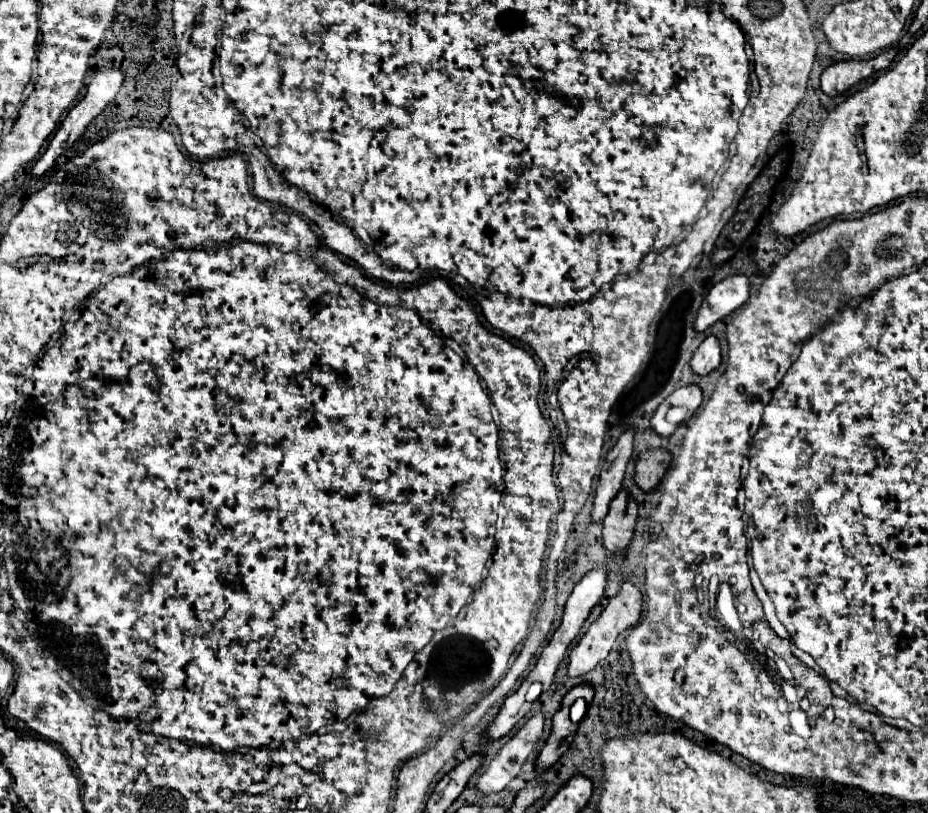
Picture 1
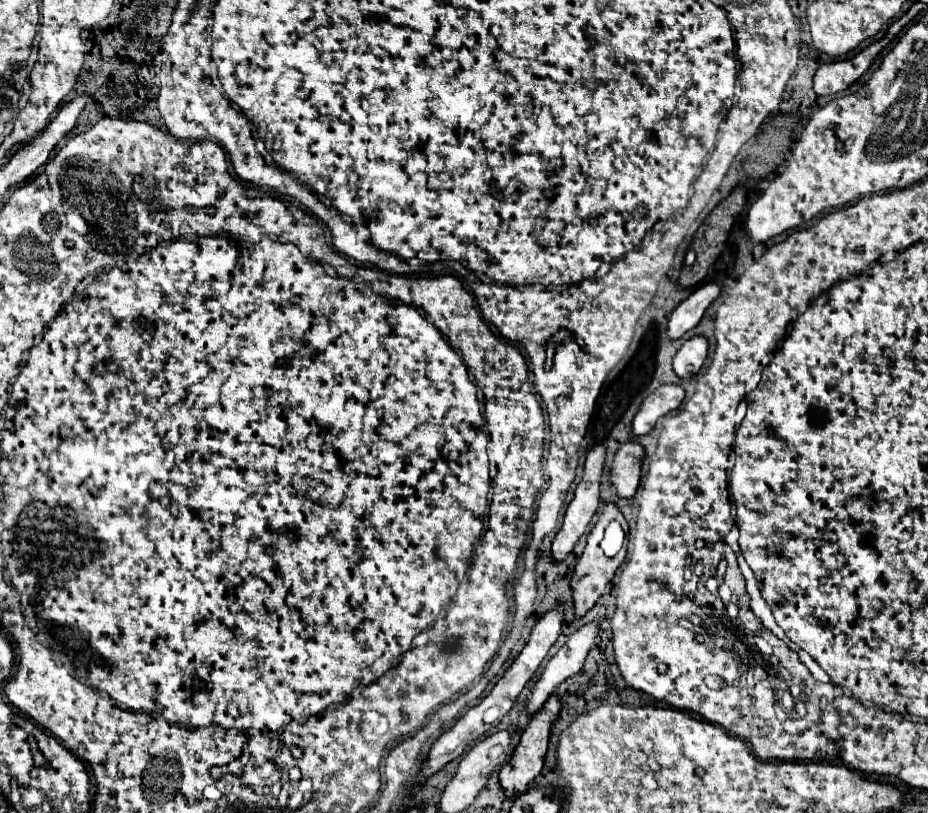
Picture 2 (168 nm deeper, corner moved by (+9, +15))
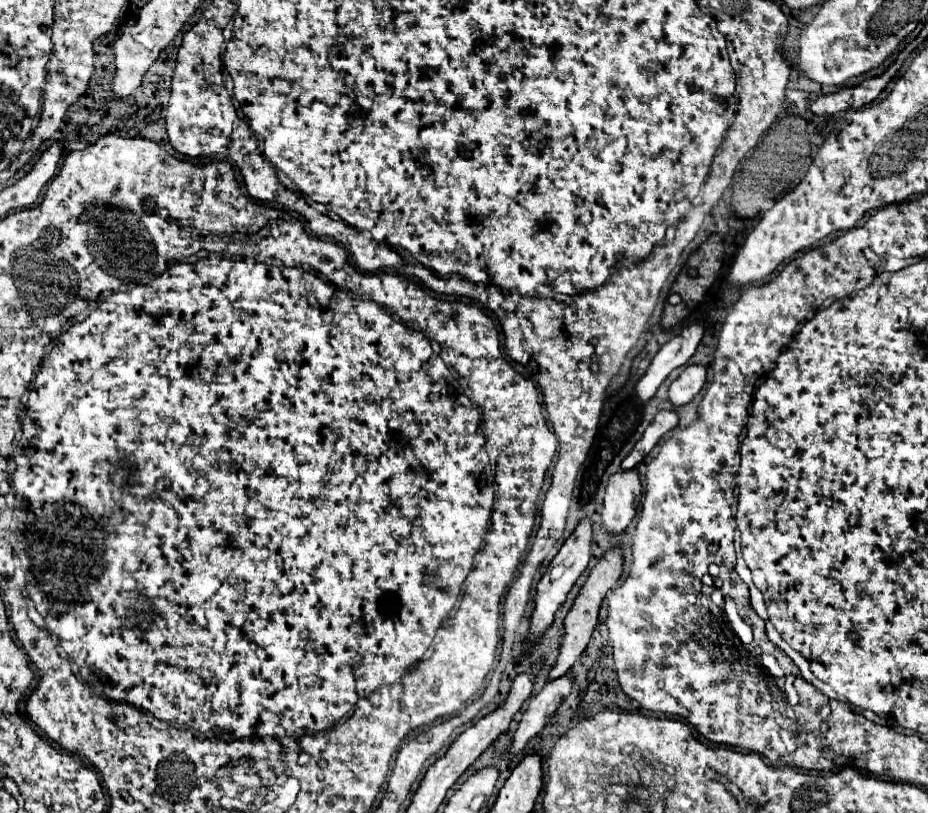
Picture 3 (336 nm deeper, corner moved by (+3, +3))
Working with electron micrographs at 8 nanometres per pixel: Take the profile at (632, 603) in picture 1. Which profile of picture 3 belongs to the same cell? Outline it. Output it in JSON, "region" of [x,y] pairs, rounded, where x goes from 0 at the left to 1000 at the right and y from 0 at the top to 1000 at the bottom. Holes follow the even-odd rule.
{"region":[[[612,825],[610,833],[591,838],[586,843],[586,847],[573,857],[567,877],[563,879],[563,887],[556,897],[556,902],[554,902],[552,921],[550,921],[552,929],[560,926],[565,921],[565,916],[584,899],[584,894],[593,887],[593,882],[603,870],[603,865],[614,855],[616,843],[619,843],[619,828]]]}

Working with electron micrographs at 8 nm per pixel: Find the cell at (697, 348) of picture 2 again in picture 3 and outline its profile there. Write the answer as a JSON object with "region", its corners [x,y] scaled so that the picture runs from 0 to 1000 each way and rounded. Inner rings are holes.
{"region":[[[741,449],[728,469],[724,469],[720,478],[720,488],[726,498],[744,496],[761,471],[761,451],[759,449]]]}

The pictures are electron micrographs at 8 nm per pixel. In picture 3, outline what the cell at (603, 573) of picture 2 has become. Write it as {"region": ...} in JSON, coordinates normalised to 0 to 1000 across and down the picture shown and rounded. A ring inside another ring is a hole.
{"region":[[[664,673],[664,675],[655,675],[649,688],[638,697],[631,717],[627,720],[625,729],[621,732],[619,737],[619,744],[614,747],[610,761],[608,761],[608,771],[610,771],[610,781],[606,786],[606,796],[603,796],[603,806],[601,806],[601,813],[597,818],[597,823],[593,825],[593,835],[599,835],[599,833],[606,833],[616,818],[619,813],[625,808],[625,803],[631,798],[634,788],[636,788],[636,781],[644,766],[644,752],[647,752],[647,742],[651,737],[651,732],[666,717],[668,707],[670,707],[670,675]]]}

